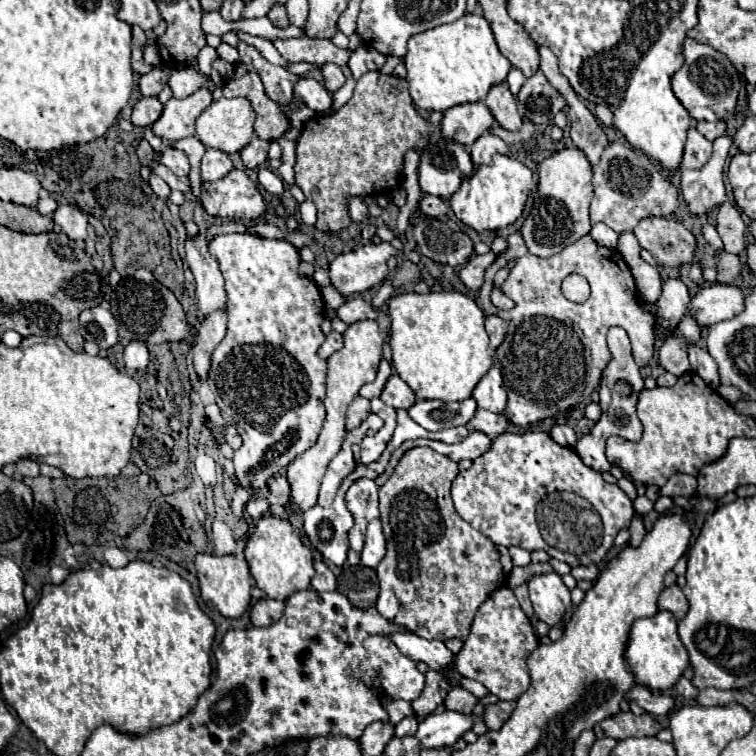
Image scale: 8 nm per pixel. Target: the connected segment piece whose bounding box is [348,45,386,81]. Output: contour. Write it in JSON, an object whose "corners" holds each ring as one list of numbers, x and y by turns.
{"corners":[[360,45,360,47,352,53,352,57,350,57,350,61,348,61,348,67,350,67,350,71,352,71,352,77,358,81,364,73,382,69,384,61,386,61,386,57,384,57,382,53,378,53,378,51,372,49,372,47]]}

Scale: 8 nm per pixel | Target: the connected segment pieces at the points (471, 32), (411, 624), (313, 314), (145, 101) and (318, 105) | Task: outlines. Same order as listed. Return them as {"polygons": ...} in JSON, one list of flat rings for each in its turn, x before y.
{"polygons":[[[466,13,454,23,438,25,430,31,412,35,404,57,408,69,410,95,416,107,428,111,446,111,456,105,484,101,488,89,506,81,510,61,500,53,490,23,476,13]],[[414,447,404,453,390,479,380,487,380,521,384,527,388,553,378,567,380,595,374,607,384,619,416,631,416,635,424,639,466,641,478,607,506,581,496,545,470,523,466,523,454,509,450,487,458,473,458,463,446,455,440,455,430,447]],[[252,233,216,235,210,241,210,251,220,263,226,279,226,311,228,333,212,353,212,367,208,373,210,389,216,395,216,405,226,423,234,423,242,435,242,447,234,451,234,475,242,489,260,493,268,479,290,465,300,453,310,449,322,429,324,421,324,383,326,361,316,351,326,339,320,329,324,319,324,299,316,283,298,273,300,249,288,241,264,239]],[[142,97,136,105,134,105,134,113,132,113,132,123,136,127,146,127,152,125,160,115,162,115,162,103,158,101,158,97]],[[306,77,298,79,294,93,300,95,300,99,304,99,304,103,316,113,326,111,332,105,332,95,316,79,306,79]]]}

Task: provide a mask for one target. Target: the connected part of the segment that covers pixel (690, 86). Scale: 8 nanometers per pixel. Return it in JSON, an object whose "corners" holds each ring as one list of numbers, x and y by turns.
{"corners":[[694,39,684,41,684,55,686,61,682,69,672,77,672,91,680,99,680,103,696,121,724,121,732,117,738,93,742,89,742,81,736,75,732,63,728,63,728,59,724,59,724,55,720,55,718,51,712,51,712,47,704,47]]}

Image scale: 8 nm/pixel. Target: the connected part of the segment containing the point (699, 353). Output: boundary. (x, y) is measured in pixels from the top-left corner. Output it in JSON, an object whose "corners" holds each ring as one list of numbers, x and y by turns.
{"corners":[[692,345,690,351,688,351,688,357,690,357,690,363,692,363,692,369,694,373,698,373,710,387,718,387,720,385,720,375,718,375,718,367,716,367,716,361,710,357,710,353,698,345]]}

